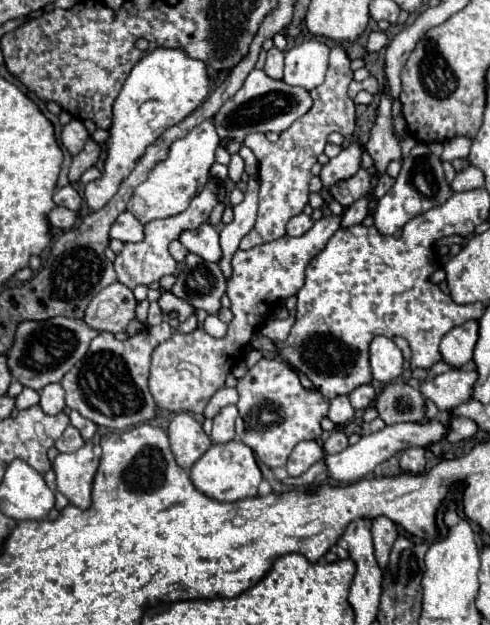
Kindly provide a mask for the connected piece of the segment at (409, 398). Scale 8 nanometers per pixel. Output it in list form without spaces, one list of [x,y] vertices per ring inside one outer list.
[[[404,380],[386,384],[382,394],[374,402],[378,416],[390,426],[398,422],[422,422],[426,414],[426,400],[420,390],[412,388]]]

